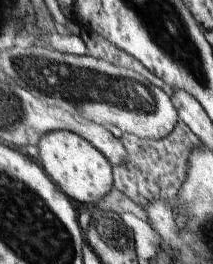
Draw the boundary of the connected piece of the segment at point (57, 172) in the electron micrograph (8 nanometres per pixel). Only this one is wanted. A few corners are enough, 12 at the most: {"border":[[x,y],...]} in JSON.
{"border":[[69,130],[38,141],[40,164],[84,208],[113,186],[110,162]]}

